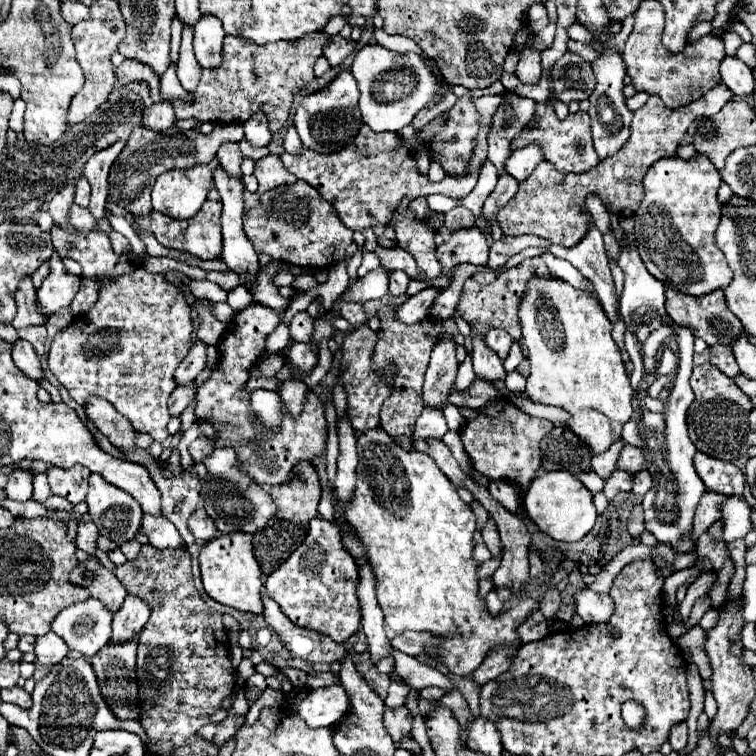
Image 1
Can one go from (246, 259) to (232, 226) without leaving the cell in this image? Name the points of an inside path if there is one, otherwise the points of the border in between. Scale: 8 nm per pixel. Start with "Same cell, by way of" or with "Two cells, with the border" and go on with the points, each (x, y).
Same cell, by way of (240, 243)

